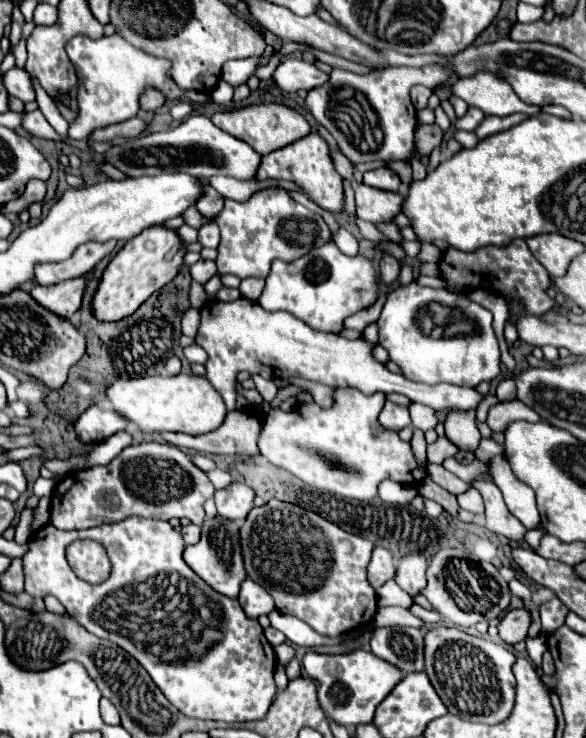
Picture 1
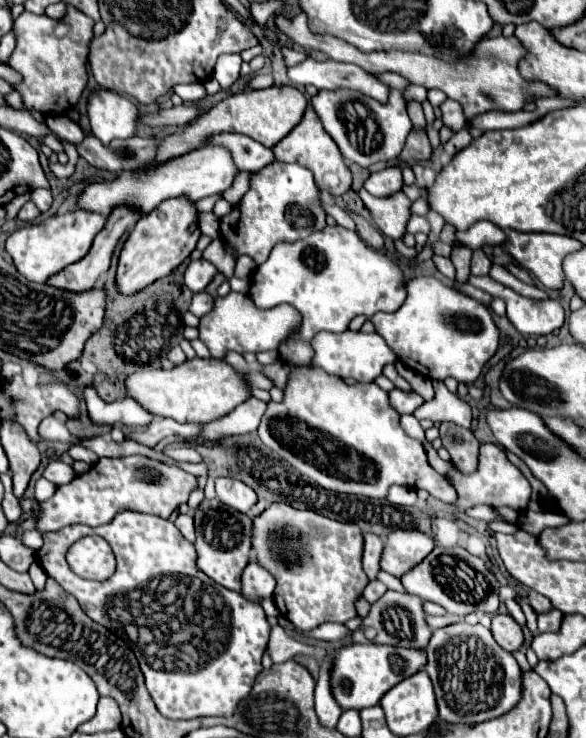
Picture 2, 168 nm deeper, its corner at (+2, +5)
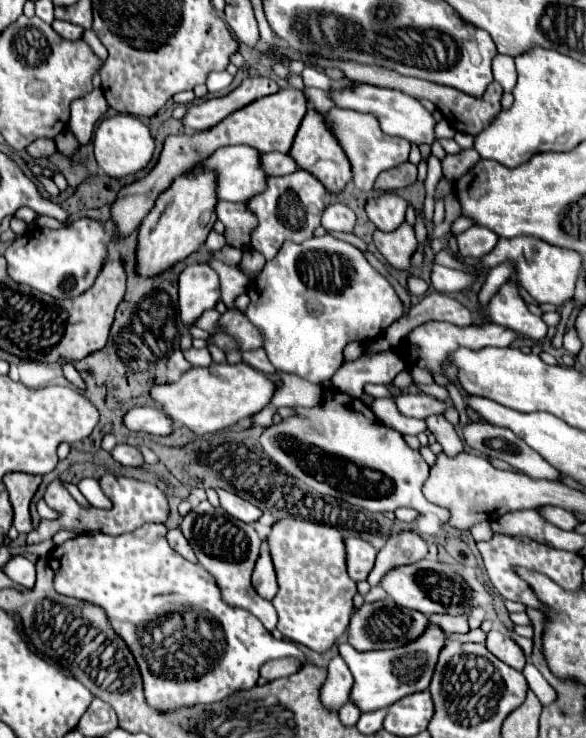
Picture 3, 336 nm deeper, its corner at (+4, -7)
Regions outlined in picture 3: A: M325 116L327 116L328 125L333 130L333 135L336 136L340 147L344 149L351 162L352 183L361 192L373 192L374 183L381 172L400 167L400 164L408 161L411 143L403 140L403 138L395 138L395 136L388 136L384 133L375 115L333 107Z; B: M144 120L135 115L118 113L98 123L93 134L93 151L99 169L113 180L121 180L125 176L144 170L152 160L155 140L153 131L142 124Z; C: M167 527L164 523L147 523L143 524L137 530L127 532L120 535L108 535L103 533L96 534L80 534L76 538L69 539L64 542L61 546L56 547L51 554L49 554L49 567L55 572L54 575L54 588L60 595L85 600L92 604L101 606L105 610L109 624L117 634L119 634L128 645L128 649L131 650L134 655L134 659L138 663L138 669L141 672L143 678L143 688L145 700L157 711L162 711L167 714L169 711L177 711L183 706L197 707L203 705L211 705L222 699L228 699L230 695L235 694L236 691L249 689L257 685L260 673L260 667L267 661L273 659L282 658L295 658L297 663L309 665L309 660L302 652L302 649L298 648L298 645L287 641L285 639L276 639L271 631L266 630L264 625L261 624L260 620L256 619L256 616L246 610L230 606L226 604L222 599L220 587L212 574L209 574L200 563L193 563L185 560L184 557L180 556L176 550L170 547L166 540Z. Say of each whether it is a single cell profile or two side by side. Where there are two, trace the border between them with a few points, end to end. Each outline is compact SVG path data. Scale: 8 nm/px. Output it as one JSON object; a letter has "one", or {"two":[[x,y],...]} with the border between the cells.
{"A":"one","B":"one","C":"one"}

